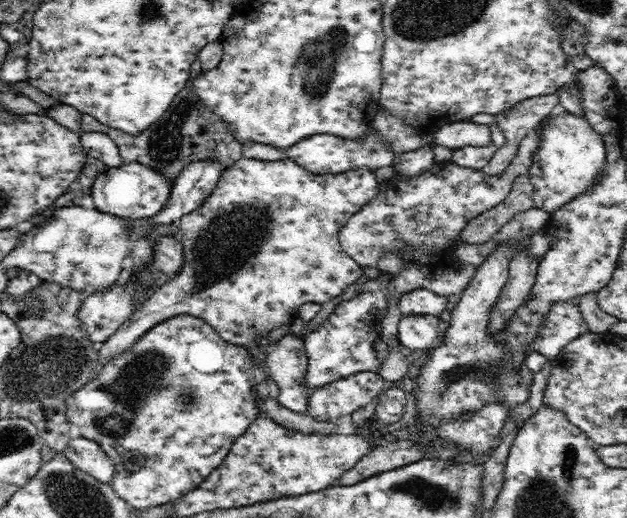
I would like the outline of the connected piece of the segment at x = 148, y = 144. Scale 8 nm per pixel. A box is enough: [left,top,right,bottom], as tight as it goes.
[80,58,242,185]

